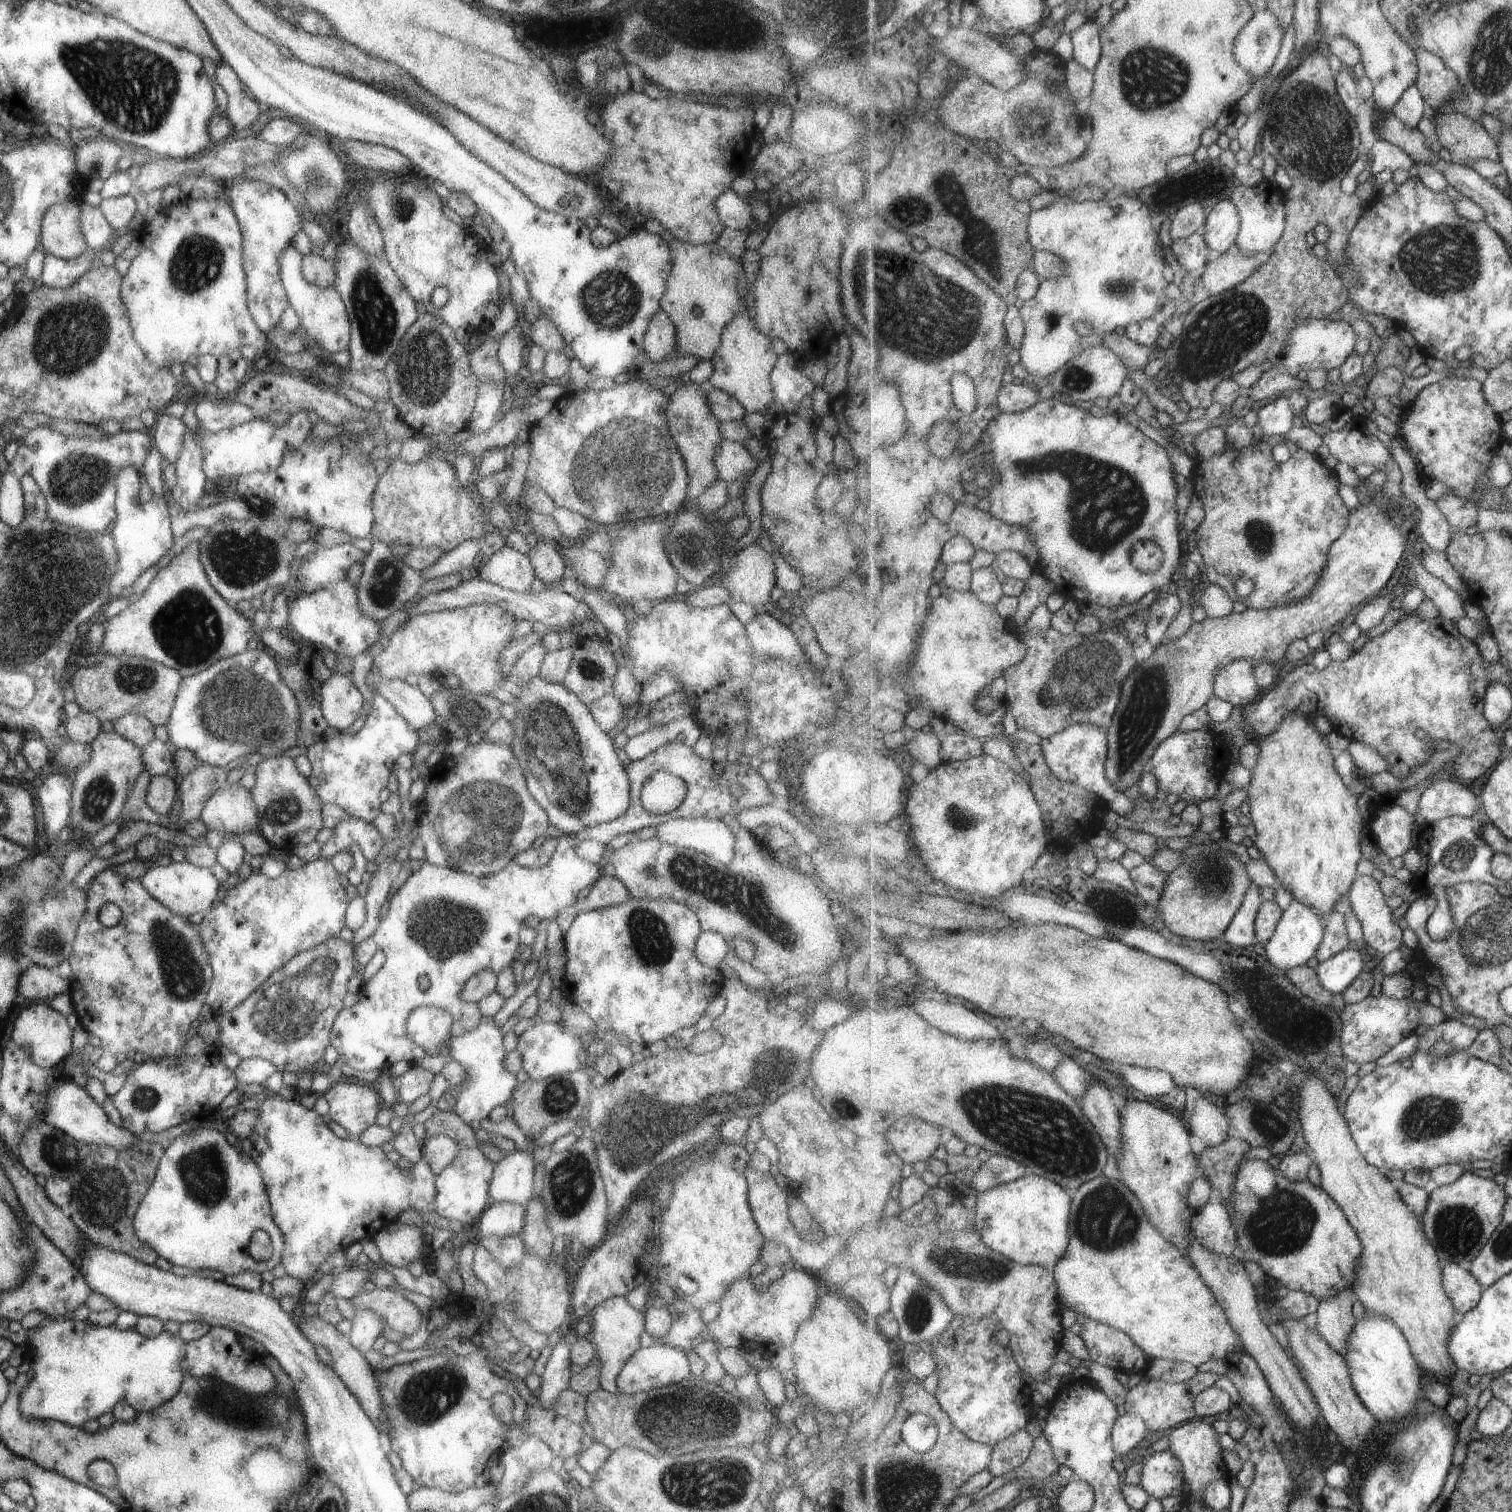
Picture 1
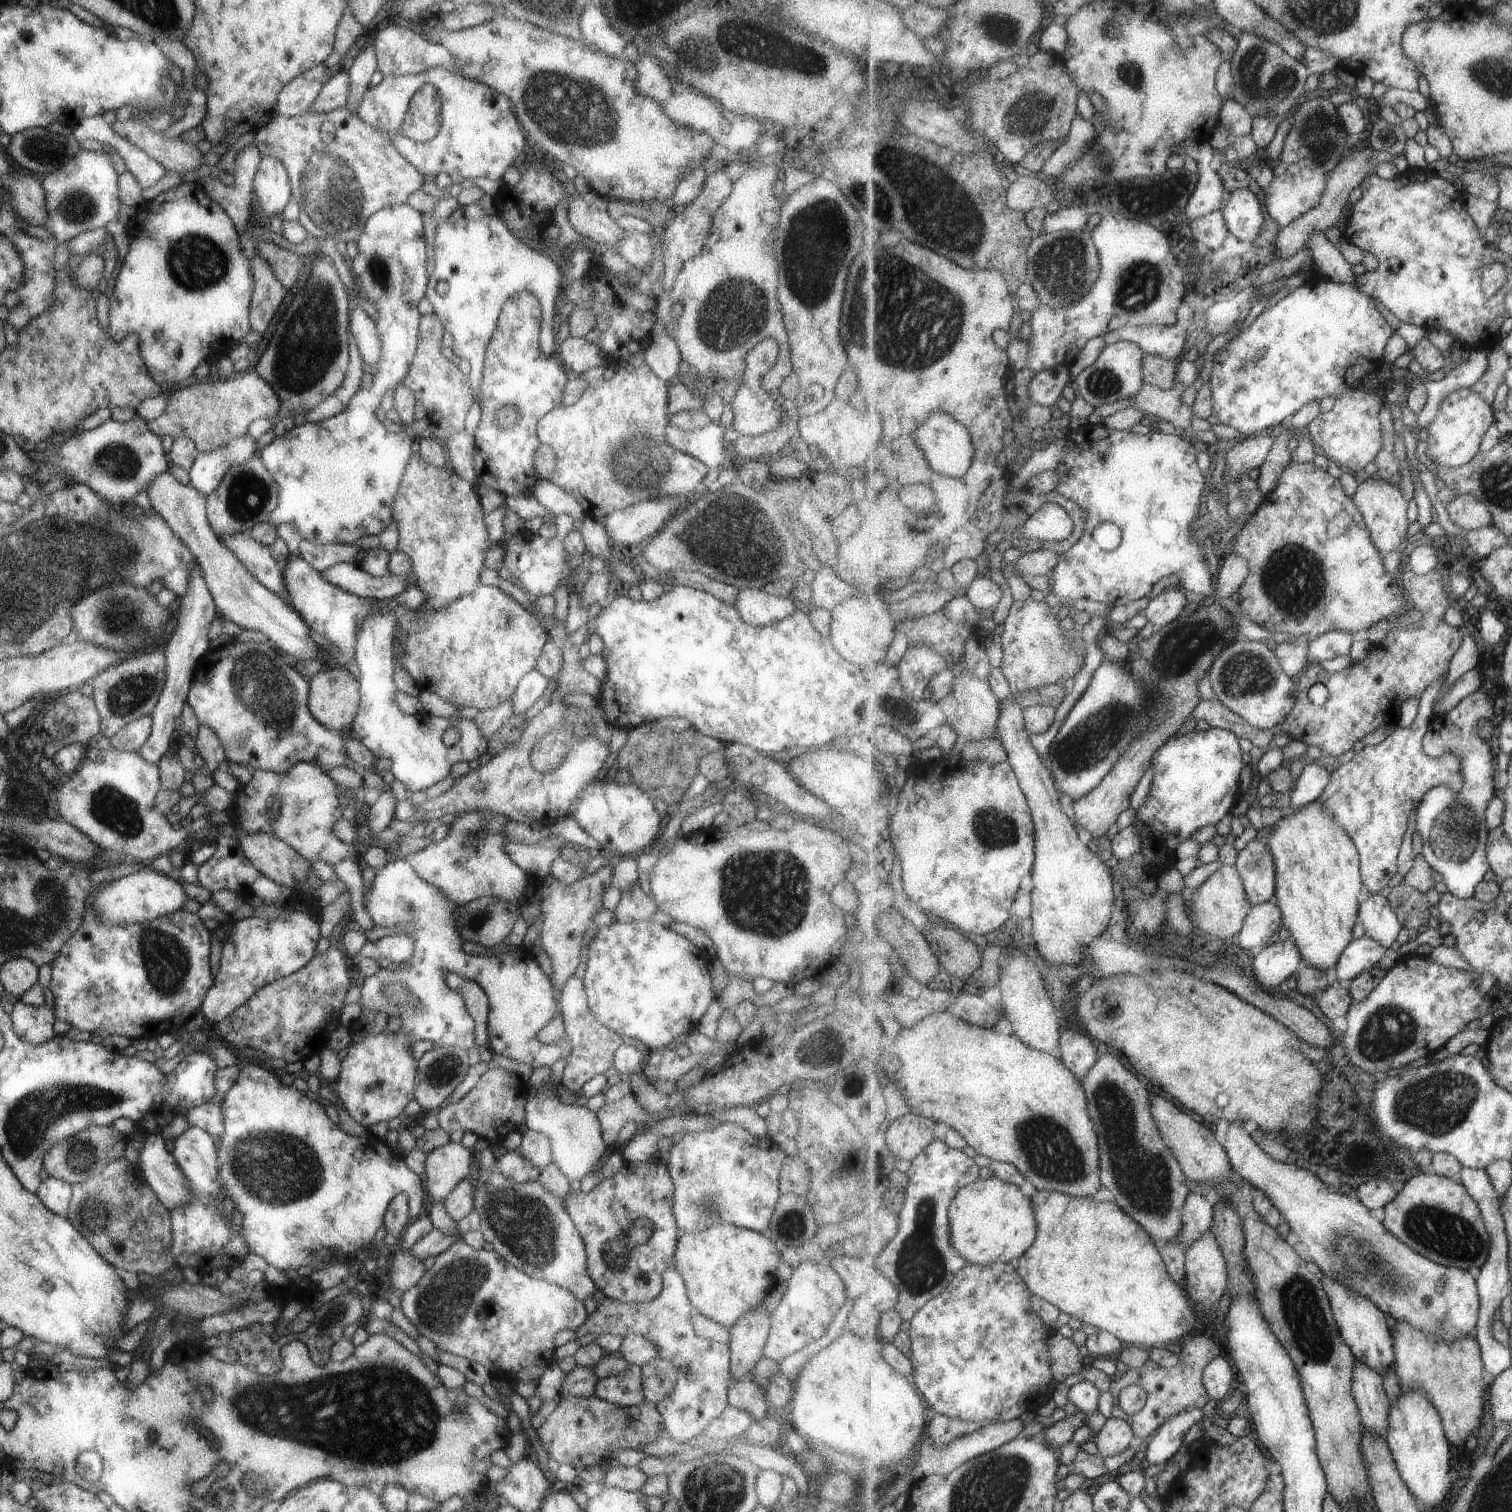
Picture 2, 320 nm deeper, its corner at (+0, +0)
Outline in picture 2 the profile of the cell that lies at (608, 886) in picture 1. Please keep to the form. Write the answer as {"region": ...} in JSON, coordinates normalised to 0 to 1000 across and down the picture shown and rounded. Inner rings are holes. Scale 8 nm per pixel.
{"region":[[[421,583],[410,591],[410,595],[405,602],[407,608],[410,610],[421,608],[429,610],[433,603],[433,597],[424,589]]]}

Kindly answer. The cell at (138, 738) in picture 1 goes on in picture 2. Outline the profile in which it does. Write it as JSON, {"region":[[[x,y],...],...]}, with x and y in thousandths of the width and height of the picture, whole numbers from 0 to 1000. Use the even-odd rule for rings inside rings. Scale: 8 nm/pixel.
{"region":[[[99,472],[85,477],[81,479],[72,489],[73,494],[79,497],[91,497],[93,493],[97,489],[99,485],[101,476]]]}

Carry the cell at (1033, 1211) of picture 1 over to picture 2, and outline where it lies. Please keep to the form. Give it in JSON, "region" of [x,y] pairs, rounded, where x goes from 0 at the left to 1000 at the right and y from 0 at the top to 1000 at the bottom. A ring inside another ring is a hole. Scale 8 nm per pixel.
{"region":[[[658,778],[651,780],[647,780],[638,784],[634,787],[628,796],[629,821],[631,826],[642,837],[668,835],[671,832],[675,832],[684,823],[687,815],[683,798],[683,792],[678,791],[675,786]]]}

